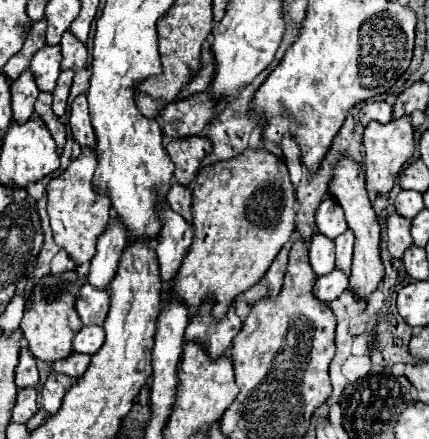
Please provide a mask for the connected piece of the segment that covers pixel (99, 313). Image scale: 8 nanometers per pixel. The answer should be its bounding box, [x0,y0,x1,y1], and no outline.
[76,283,110,325]

